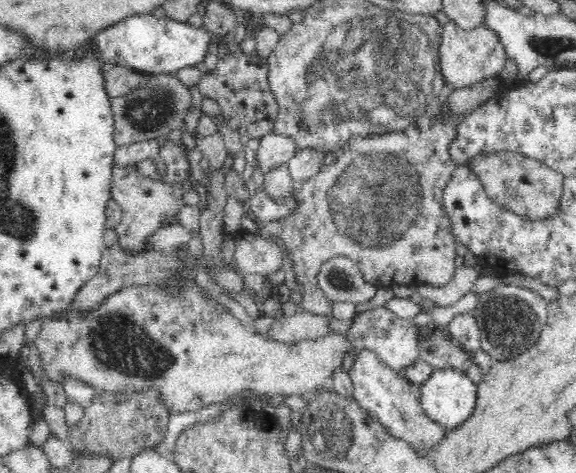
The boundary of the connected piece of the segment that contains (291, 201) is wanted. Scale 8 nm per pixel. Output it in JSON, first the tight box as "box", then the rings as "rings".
{"box":[248,183,300,223],"rings":[[[295,183],[293,195],[288,200],[280,200],[280,202],[276,202],[273,196],[268,196],[264,189],[258,190],[248,202],[249,208],[251,208],[253,215],[257,216],[263,223],[283,219],[296,210],[299,203],[296,193],[300,185]]]}

